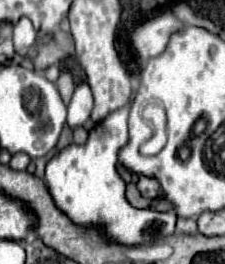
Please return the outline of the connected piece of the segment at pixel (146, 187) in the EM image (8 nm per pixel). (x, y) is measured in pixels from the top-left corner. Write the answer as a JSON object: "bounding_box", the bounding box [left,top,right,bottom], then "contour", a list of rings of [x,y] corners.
{"bounding_box":[136,176,162,200],"contour":[[[138,176],[138,182],[136,182],[136,188],[140,190],[140,194],[148,200],[156,200],[162,196],[162,188],[158,184],[158,180],[154,178],[148,178],[148,176]]]}

